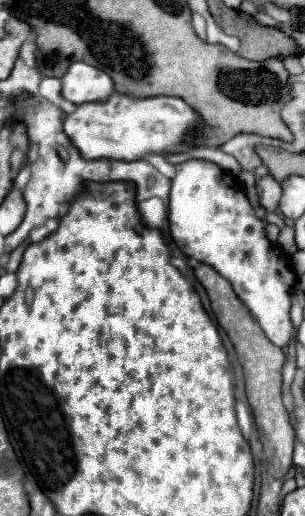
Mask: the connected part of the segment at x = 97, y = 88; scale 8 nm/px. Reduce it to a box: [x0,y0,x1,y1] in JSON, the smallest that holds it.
[62,62,112,104]

